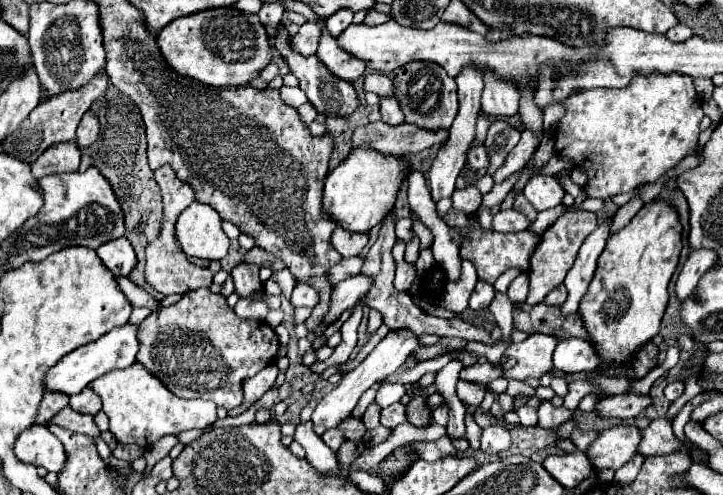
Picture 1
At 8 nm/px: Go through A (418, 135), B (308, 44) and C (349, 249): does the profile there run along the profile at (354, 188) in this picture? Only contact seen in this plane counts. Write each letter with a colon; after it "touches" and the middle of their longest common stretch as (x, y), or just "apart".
A: touches (379, 152)
B: apart
C: touches (351, 232)

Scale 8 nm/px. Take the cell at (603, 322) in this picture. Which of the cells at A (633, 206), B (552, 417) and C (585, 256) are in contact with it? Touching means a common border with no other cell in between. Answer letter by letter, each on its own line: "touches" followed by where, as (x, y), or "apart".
A: touches (629, 222)
B: apart
C: touches (593, 274)

